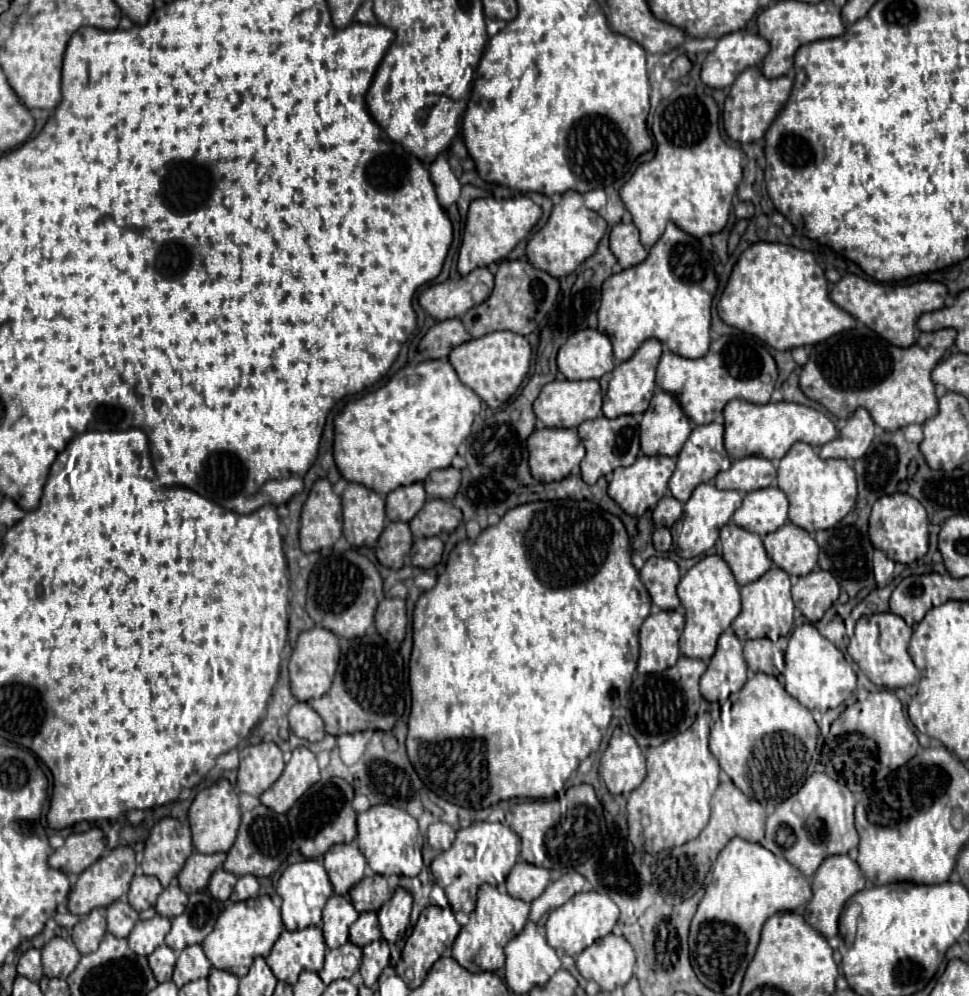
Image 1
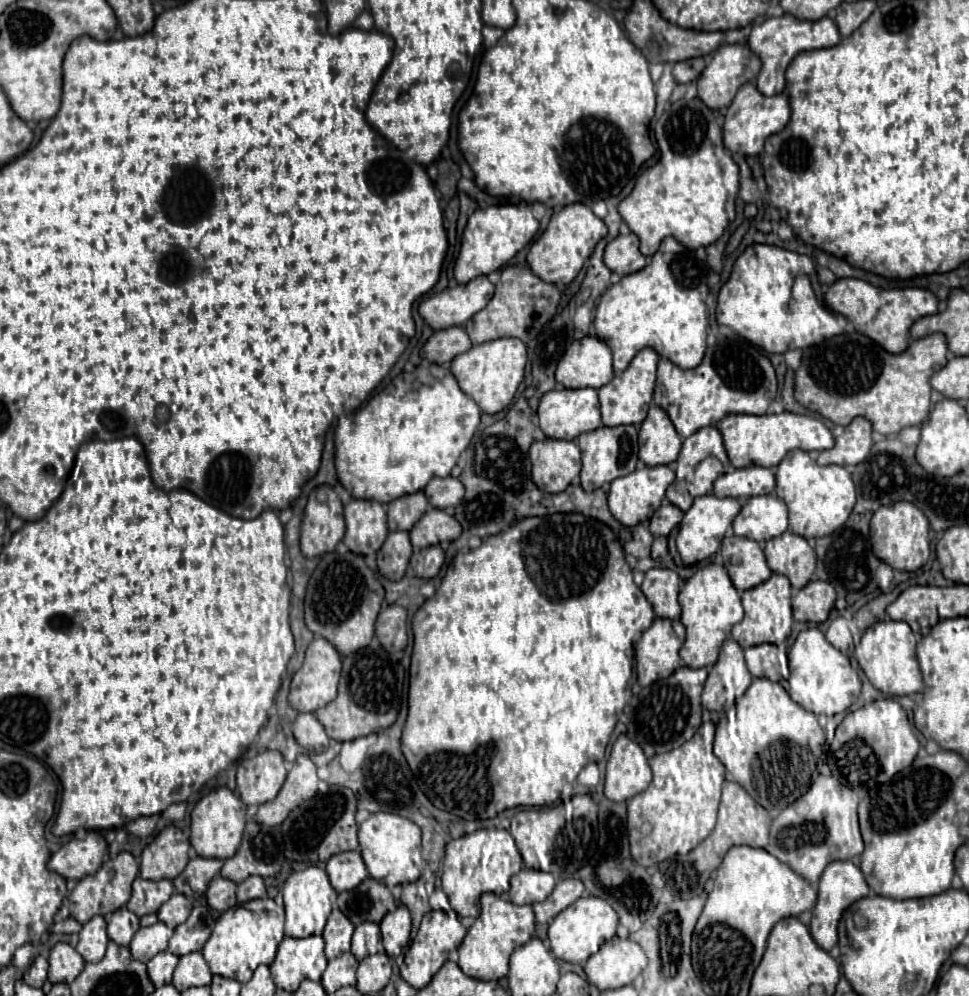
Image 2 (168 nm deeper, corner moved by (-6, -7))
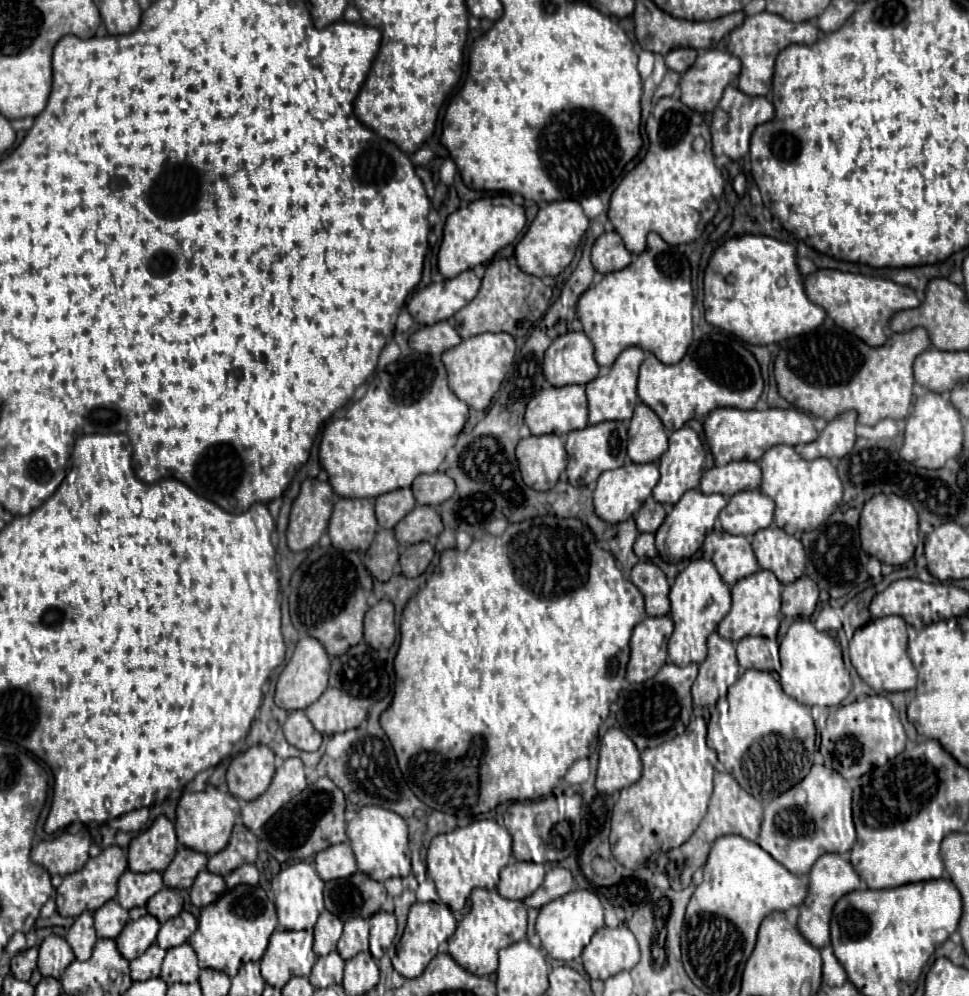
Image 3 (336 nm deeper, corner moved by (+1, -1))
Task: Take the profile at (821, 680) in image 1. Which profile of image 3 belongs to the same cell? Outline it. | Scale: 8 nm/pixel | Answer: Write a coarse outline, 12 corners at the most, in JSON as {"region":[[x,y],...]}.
{"region":[[809,620],[779,646],[785,694],[837,706],[851,678],[841,646]]}

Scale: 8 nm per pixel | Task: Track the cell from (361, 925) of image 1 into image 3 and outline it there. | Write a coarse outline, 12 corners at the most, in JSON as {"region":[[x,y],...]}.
{"region":[[347,920],[337,944],[339,956],[349,960],[369,948],[369,924]]}

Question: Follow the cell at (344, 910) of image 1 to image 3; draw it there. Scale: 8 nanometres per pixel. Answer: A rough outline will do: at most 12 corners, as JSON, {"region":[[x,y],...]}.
{"region":[[323,910],[315,924],[313,952],[335,950],[343,922]]}

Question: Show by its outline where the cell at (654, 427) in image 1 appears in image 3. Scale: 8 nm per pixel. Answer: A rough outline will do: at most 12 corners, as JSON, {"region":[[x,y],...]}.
{"region":[[643,402],[629,424],[631,462],[655,462],[667,450],[659,416]]}

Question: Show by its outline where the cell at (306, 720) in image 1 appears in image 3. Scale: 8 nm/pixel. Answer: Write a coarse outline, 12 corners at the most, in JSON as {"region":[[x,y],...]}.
{"region":[[303,710],[287,714],[283,734],[291,746],[317,750],[323,736]]}

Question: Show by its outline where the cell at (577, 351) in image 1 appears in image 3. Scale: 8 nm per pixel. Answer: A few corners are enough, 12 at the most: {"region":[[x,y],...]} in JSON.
{"region":[[583,332],[555,338],[543,376],[553,386],[587,384],[597,374]]}

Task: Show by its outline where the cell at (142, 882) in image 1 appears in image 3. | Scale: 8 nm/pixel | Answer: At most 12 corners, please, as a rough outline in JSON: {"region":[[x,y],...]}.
{"region":[[159,872],[119,878],[117,900],[123,908],[145,906],[163,888]]}

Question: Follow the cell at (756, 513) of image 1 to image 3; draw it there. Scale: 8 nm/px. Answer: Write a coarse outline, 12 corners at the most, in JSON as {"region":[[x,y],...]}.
{"region":[[759,490],[729,498],[725,532],[751,536],[771,526],[775,502]]}

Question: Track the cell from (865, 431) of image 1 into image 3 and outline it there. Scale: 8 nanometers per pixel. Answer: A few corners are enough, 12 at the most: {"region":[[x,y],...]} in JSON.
{"region":[[853,410],[825,426],[801,456],[815,460],[843,458],[855,444]]}

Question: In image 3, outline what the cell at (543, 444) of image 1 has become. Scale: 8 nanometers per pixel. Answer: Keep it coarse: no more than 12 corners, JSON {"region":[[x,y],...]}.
{"region":[[557,434],[517,444],[523,482],[551,490],[567,466]]}

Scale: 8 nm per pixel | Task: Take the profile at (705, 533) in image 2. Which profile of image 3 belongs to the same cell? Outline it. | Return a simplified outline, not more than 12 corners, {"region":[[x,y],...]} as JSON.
{"region":[[687,490],[655,533],[671,560],[691,558],[727,502]]}

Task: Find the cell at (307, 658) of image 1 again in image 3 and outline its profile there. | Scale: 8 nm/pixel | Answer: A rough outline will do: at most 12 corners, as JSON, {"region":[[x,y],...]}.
{"region":[[305,636],[277,678],[275,704],[305,710],[327,688],[329,656]]}

